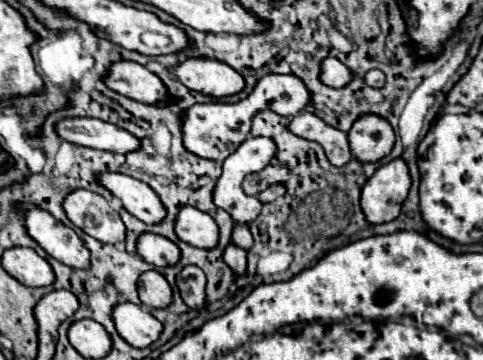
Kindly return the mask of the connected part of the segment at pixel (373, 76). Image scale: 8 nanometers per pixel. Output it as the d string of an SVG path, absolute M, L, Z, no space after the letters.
M372 69L366 73L364 81L370 87L381 88L385 84L386 76L379 69Z

